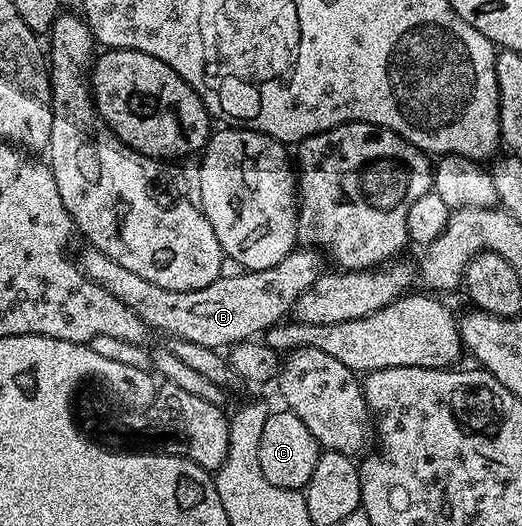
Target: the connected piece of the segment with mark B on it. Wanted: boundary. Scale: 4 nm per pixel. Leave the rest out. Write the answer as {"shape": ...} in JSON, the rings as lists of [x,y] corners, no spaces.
{"shape":[[[83,246],[79,256],[77,252],[77,263],[90,280],[97,282],[97,286],[109,290],[109,294],[113,294],[113,298],[117,298],[117,302],[125,302],[125,306],[129,310],[133,310],[133,314],[137,314],[137,318],[146,322],[148,329],[155,331],[156,328],[157,331],[164,332],[165,335],[171,336],[170,338],[175,340],[197,342],[197,346],[223,350],[242,340],[258,337],[268,328],[280,323],[286,317],[283,315],[286,312],[288,315],[294,309],[297,298],[301,298],[301,294],[305,294],[305,290],[309,290],[309,286],[313,286],[315,279],[321,275],[318,255],[320,256],[320,253],[314,247],[299,246],[288,256],[281,258],[281,262],[277,262],[277,266],[269,266],[269,270],[257,270],[256,272],[243,270],[238,273],[240,276],[223,274],[218,280],[201,290],[185,290],[184,292],[165,290],[165,286],[156,286],[154,282],[133,274],[133,270],[128,270],[126,266],[121,266],[121,262],[113,262],[113,258],[109,258],[109,254],[90,246]]]}

